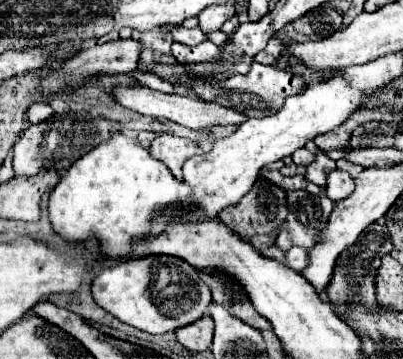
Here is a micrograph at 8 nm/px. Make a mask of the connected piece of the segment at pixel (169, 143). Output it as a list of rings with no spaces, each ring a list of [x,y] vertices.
[[[157,135],[149,147],[149,153],[163,161],[171,173],[181,179],[181,165],[193,157],[193,155],[199,155],[201,153],[201,147],[189,139],[183,139],[183,137],[173,137],[173,135]]]

